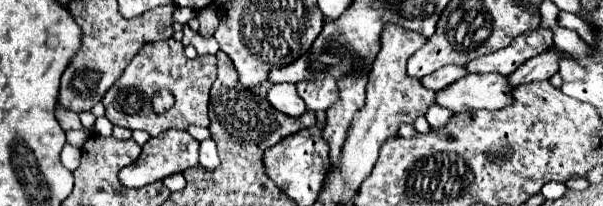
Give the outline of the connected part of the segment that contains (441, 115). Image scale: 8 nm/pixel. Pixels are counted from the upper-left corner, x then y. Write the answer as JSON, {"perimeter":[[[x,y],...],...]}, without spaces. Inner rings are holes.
{"perimeter":[[[431,105],[429,111],[425,113],[425,117],[427,117],[427,121],[429,121],[429,125],[431,125],[433,131],[443,129],[445,123],[451,119],[451,115],[453,115],[453,113],[451,113],[449,109],[443,109],[443,107],[439,107],[439,105]]]}

